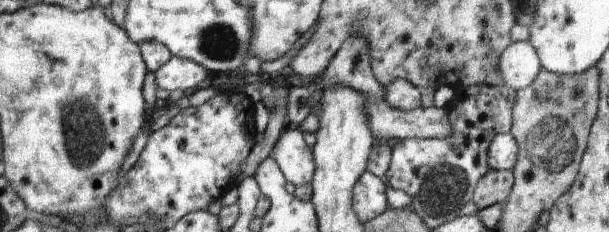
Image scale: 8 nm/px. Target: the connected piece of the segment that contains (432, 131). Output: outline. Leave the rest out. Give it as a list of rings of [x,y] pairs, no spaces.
[[[370,98],[370,125],[374,129],[374,137],[378,139],[446,139],[450,135],[449,115],[445,108],[438,109],[436,106],[425,108],[422,105],[413,110],[402,111],[394,109],[386,101],[375,101]]]

